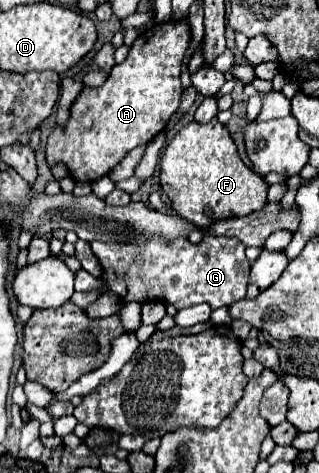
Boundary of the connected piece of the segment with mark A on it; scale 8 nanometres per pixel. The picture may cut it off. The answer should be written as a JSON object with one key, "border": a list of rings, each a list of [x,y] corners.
{"border":[[[166,21],[158,23],[146,33],[142,33],[130,47],[130,53],[124,63],[114,65],[110,71],[106,83],[102,87],[84,87],[84,91],[78,95],[78,99],[72,105],[72,115],[68,119],[68,125],[64,131],[58,127],[48,137],[46,145],[46,159],[48,165],[54,167],[54,163],[66,163],[70,169],[70,175],[76,181],[94,181],[104,177],[110,169],[114,169],[134,147],[148,145],[170,121],[172,113],[178,109],[180,95],[182,95],[182,83],[180,83],[180,65],[184,59],[184,53],[190,45],[190,27],[188,21]]]}

